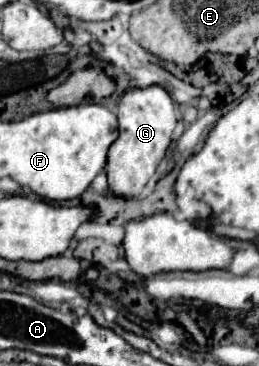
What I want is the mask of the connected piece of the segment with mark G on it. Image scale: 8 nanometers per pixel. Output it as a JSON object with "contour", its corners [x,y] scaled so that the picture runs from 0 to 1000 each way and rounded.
{"contour":[[[583,232],[560,243],[529,238],[529,243],[490,249],[467,265],[452,325],[459,325],[459,374],[429,396],[421,429],[413,429],[421,516],[452,533],[529,538],[568,505],[575,484],[598,473],[614,440],[645,418],[660,369],[683,336],[676,281],[653,265],[653,254],[614,232]]]}

